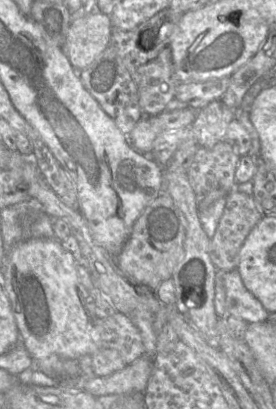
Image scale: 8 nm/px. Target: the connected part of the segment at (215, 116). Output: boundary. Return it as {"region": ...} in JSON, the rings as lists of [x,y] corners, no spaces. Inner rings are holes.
{"region":[[[220,99],[197,110],[191,124],[194,138],[199,147],[207,149],[224,139],[229,124],[236,117],[236,109],[227,107]]]}

